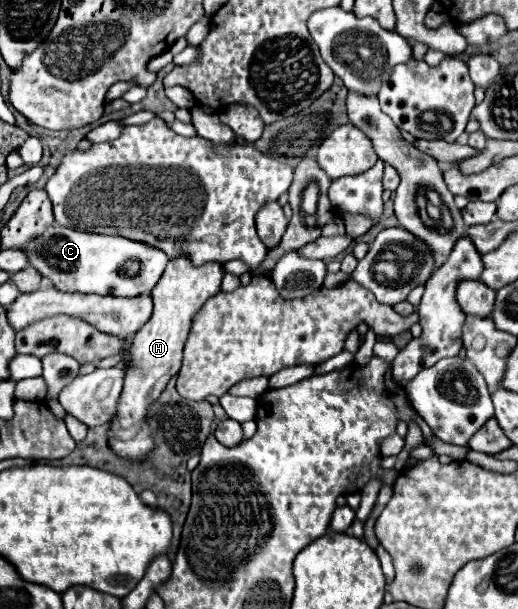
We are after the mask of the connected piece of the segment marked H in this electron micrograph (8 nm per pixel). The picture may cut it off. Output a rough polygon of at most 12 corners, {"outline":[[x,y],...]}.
{"outline":[[168,261],[134,335],[110,427],[120,457],[152,449],[144,415],[180,371],[194,315],[220,291],[220,263]]}

